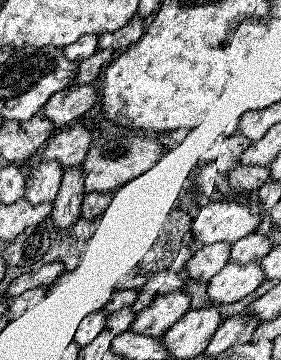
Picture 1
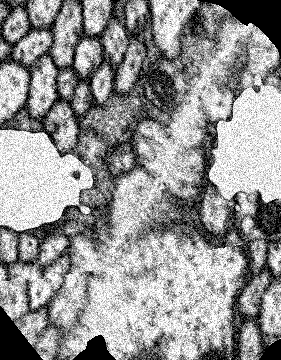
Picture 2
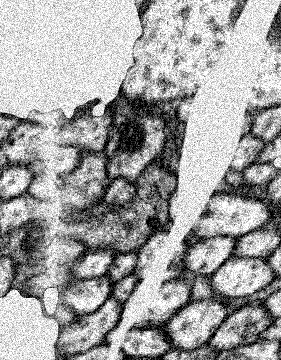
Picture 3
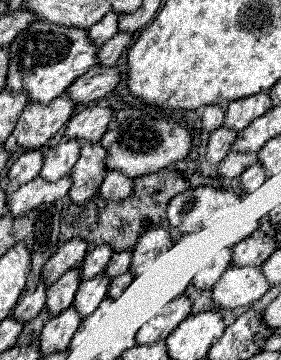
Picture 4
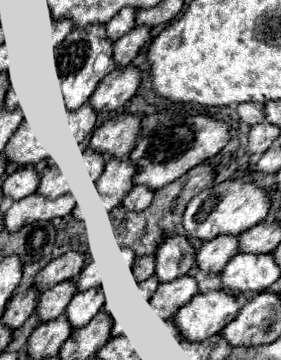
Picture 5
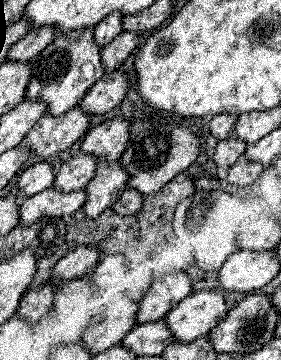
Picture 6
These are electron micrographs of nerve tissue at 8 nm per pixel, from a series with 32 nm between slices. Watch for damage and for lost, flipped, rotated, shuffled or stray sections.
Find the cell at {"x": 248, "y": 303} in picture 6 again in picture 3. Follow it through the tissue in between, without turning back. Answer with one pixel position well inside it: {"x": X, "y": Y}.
{"x": 244, "y": 326}

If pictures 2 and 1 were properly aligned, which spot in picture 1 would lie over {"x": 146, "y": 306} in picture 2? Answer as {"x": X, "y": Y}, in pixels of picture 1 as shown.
{"x": 212, "y": 83}

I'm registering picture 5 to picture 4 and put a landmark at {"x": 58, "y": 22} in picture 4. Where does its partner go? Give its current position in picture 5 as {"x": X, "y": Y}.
{"x": 82, "y": 27}

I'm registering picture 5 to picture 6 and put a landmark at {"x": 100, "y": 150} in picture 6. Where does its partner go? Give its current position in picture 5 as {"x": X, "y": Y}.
{"x": 110, "y": 144}

